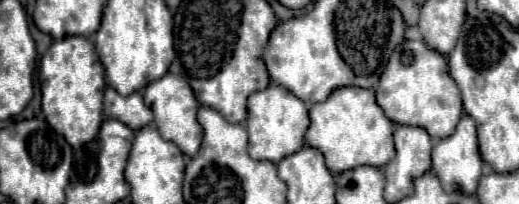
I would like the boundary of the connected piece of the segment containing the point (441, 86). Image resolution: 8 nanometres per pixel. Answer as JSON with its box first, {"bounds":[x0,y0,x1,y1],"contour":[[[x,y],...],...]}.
{"bounds":[377,40,463,140],"contour":[[[407,40],[391,54],[391,60],[379,80],[377,104],[395,124],[419,126],[427,130],[433,140],[451,136],[463,114],[461,92],[449,74],[447,58],[419,40]]]}

